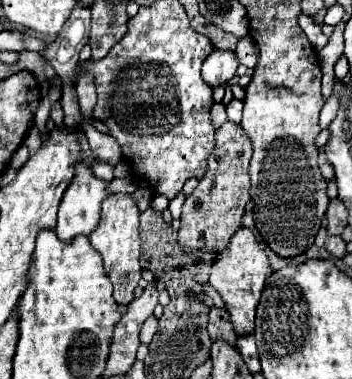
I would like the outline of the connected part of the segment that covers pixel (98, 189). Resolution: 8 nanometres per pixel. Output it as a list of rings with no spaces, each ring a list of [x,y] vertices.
[[[77,162],[75,168],[75,176],[73,182],[67,186],[63,198],[61,198],[61,206],[59,206],[59,214],[57,214],[57,226],[55,232],[61,240],[71,242],[71,238],[85,234],[89,236],[93,232],[93,228],[97,226],[97,218],[99,218],[99,210],[101,210],[101,202],[107,194],[115,194],[115,192],[125,192],[125,194],[133,194],[133,190],[137,188],[137,182],[133,182],[131,178],[125,180],[113,180],[111,184],[101,182],[99,178],[95,178],[95,174],[91,172],[89,166]]]

